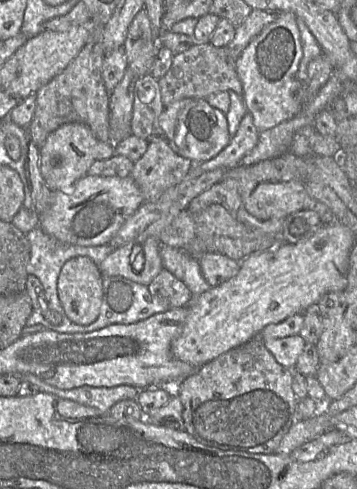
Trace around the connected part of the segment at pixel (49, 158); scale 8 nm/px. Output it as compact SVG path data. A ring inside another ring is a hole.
M79 122L67 123L52 132L40 148L39 167L52 193L69 190L80 178L87 175L95 161L106 160L116 154L115 145L98 140L90 128Z

